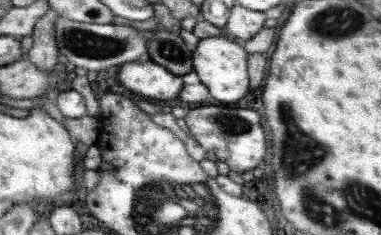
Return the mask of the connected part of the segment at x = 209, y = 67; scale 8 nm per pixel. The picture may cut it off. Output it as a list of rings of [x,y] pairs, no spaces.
[[[211,36],[200,39],[196,48],[192,51],[193,65],[196,74],[200,78],[200,82],[208,88],[208,92],[212,94],[212,98],[220,100],[220,102],[238,102],[240,98],[244,98],[248,94],[248,73],[249,66],[246,66],[246,60],[249,60],[247,50],[236,44],[236,40],[226,40],[224,36]]]

